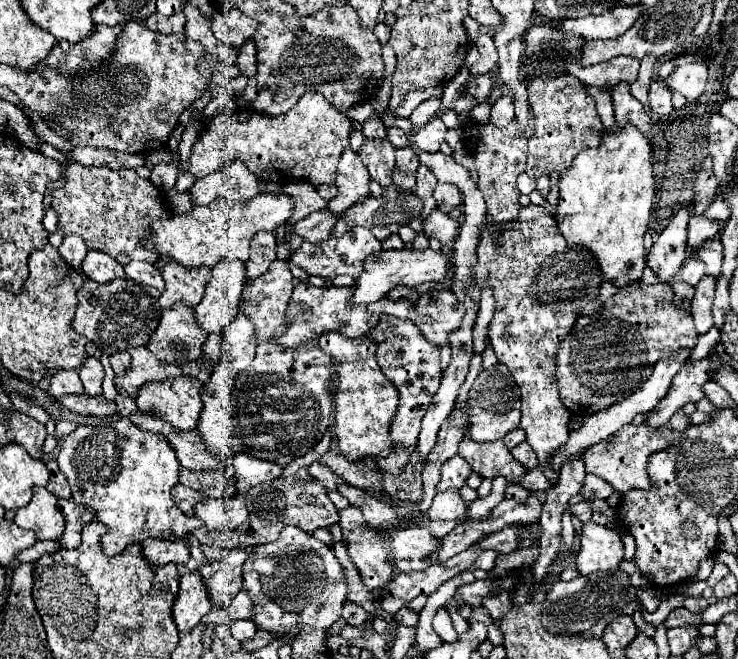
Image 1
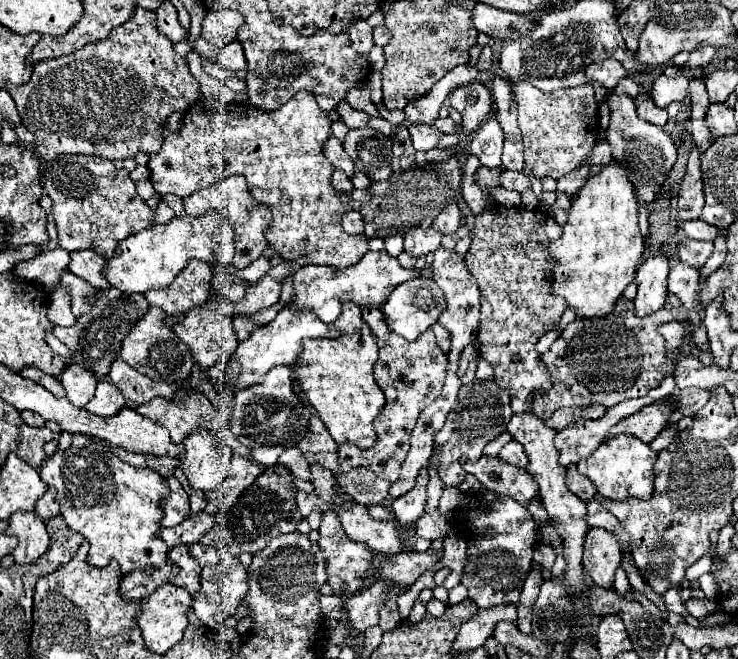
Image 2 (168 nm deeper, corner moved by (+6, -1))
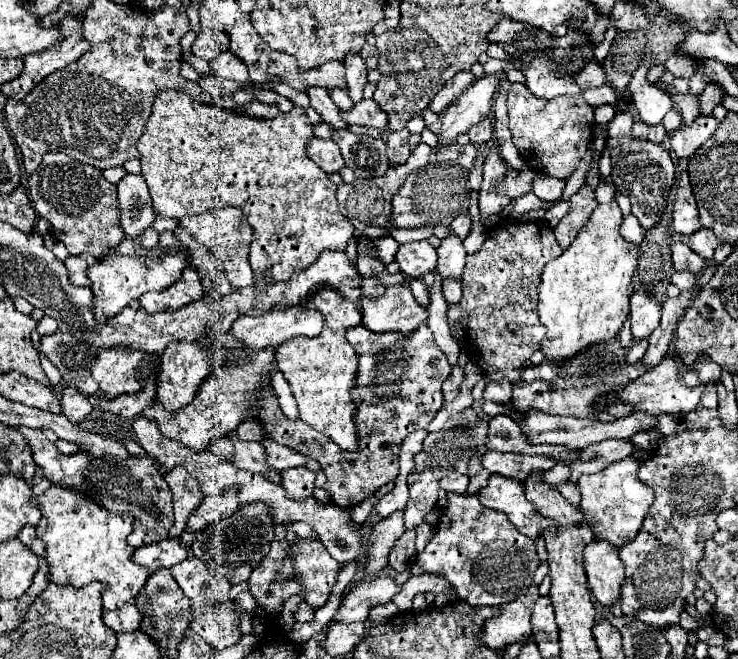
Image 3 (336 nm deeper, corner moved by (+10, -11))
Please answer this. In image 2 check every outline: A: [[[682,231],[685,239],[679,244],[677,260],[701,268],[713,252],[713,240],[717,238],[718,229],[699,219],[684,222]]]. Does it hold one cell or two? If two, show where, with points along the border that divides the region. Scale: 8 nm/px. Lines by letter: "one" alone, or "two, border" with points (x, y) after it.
A: two, border (685, 237), (699, 240), (712, 241)

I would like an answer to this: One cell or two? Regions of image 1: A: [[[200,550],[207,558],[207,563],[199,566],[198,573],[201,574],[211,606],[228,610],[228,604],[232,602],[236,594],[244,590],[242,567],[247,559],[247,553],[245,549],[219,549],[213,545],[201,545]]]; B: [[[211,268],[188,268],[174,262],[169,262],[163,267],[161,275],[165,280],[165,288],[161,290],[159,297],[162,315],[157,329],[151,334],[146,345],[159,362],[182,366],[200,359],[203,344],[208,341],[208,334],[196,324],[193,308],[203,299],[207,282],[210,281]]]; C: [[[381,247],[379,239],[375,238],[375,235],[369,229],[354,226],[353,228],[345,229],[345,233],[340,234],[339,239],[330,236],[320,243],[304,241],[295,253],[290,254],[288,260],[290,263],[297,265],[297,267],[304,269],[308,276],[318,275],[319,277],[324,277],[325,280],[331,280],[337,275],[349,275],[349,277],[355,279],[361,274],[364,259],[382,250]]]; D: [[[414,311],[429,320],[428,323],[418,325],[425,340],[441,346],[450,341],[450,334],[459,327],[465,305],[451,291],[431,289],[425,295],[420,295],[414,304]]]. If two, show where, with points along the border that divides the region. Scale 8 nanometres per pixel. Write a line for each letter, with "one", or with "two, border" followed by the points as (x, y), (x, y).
A: one
B: two, border (192, 308), (182, 301), (178, 301), (163, 309)
C: one
D: one

